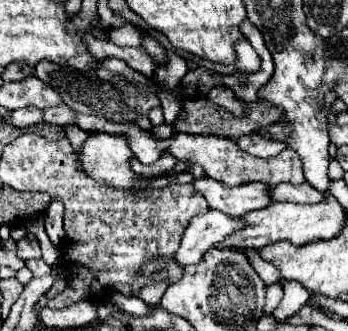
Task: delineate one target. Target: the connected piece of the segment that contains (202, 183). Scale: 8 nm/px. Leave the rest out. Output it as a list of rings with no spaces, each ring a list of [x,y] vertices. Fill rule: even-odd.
[[[209,177],[195,179],[193,187],[197,193],[201,193],[209,207],[229,211],[229,215],[245,215],[249,211],[255,211],[259,207],[267,207],[271,199],[267,197],[267,185],[263,183],[245,183],[237,187],[225,187]]]

